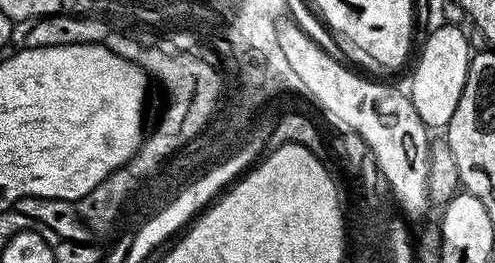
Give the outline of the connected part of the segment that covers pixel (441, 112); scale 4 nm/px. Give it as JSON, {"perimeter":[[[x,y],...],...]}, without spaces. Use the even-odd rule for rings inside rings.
{"perimeter":[[[440,24],[440,27],[425,40],[424,47],[420,50],[416,71],[412,74],[410,97],[414,108],[418,108],[418,116],[422,116],[429,128],[447,127],[450,116],[454,116],[454,108],[458,108],[470,61],[468,38],[464,32],[461,27]]]}

